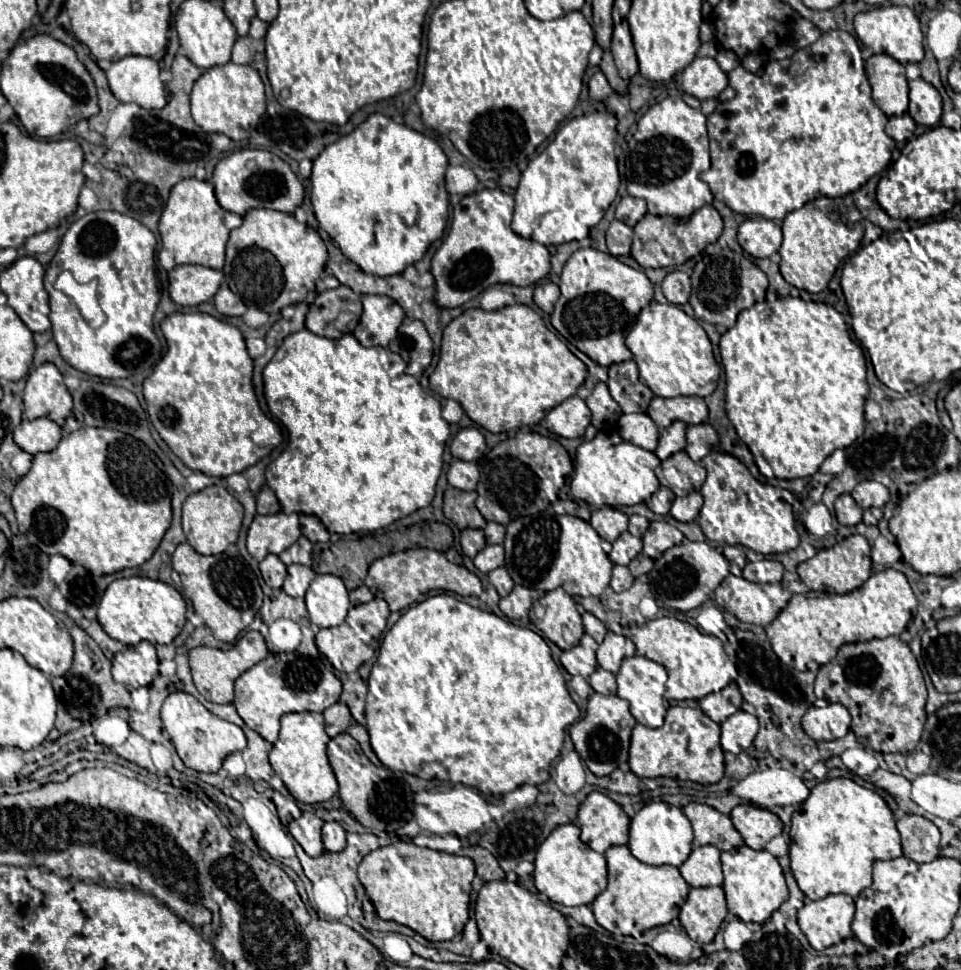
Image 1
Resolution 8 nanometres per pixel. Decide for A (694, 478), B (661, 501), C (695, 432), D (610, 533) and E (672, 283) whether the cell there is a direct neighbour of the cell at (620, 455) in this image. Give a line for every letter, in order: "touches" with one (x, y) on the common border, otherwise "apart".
A: touches (656, 475)
B: touches (653, 493)
C: apart
D: touches (604, 506)
E: apart

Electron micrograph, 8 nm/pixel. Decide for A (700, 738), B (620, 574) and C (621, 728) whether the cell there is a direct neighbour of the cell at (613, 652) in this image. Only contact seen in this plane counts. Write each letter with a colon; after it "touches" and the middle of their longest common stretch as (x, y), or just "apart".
A: apart
B: apart
C: apart

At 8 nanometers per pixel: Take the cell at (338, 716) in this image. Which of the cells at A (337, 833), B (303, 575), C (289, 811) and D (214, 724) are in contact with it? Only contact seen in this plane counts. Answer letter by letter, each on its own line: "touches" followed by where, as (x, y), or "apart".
A: apart
B: apart
C: apart
D: apart

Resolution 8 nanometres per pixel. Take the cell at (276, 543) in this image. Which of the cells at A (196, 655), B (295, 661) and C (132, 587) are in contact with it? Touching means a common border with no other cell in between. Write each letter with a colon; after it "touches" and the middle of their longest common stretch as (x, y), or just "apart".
A: apart
B: apart
C: apart

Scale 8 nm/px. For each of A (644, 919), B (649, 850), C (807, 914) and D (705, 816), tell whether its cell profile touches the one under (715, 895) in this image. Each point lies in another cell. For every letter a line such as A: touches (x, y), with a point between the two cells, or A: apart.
A: touches (684, 902)
B: apart
C: apart
D: apart

